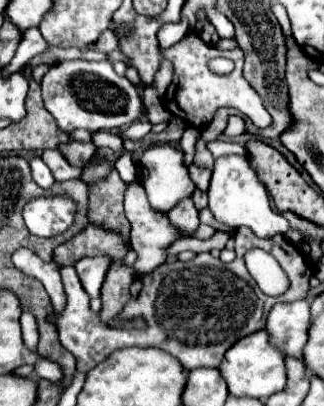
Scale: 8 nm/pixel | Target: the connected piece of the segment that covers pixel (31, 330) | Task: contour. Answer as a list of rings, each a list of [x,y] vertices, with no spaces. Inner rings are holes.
[[[23,313],[21,315],[21,329],[23,329],[23,341],[29,349],[37,349],[37,341],[39,341],[39,327],[37,327],[37,319],[33,317],[33,313]]]

